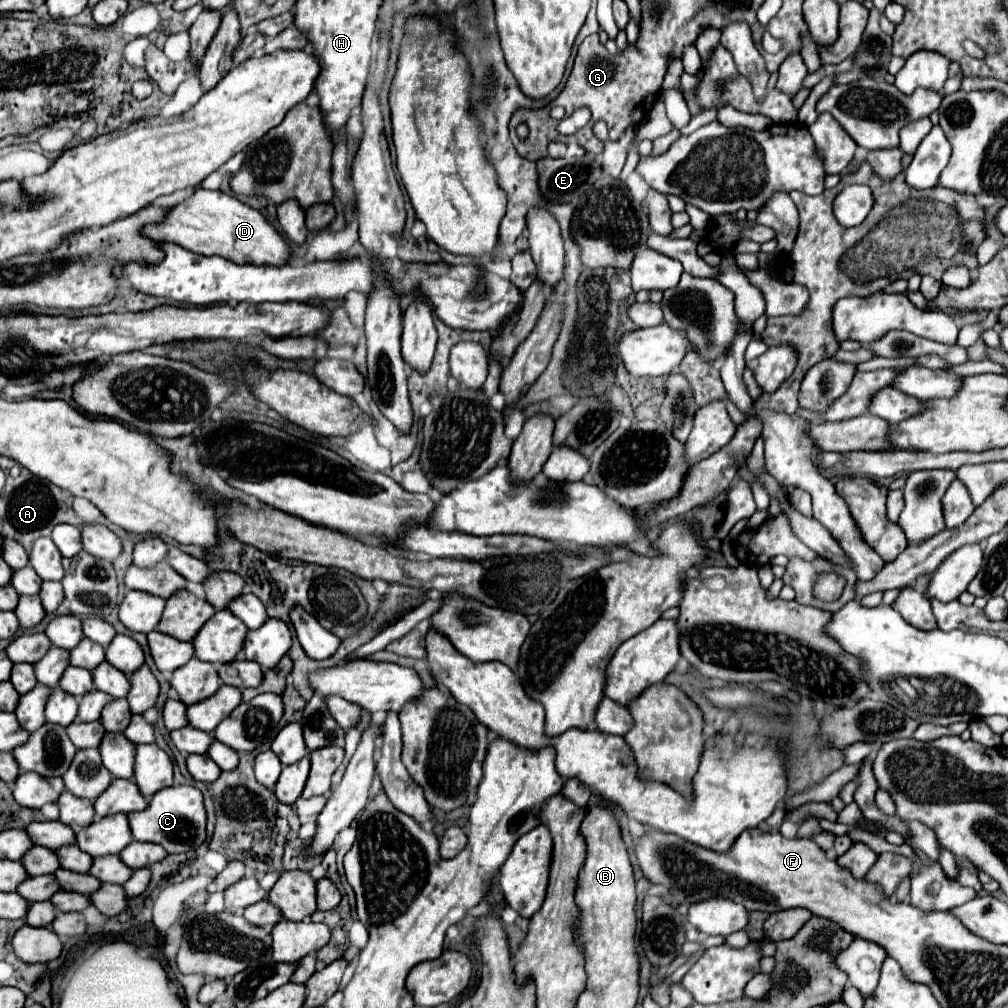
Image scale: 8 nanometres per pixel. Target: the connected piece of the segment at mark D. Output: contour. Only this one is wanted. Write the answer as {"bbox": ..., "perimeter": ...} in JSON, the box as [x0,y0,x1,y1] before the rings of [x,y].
{"bbox":[143,190,291,266],"perimeter":[[[195,190],[193,196],[185,198],[169,210],[163,224],[147,226],[143,234],[157,242],[175,242],[195,254],[219,254],[235,262],[247,262],[257,266],[283,266],[283,262],[289,262],[291,258],[291,248],[285,238],[257,208],[251,208],[237,198],[217,190]]]}

